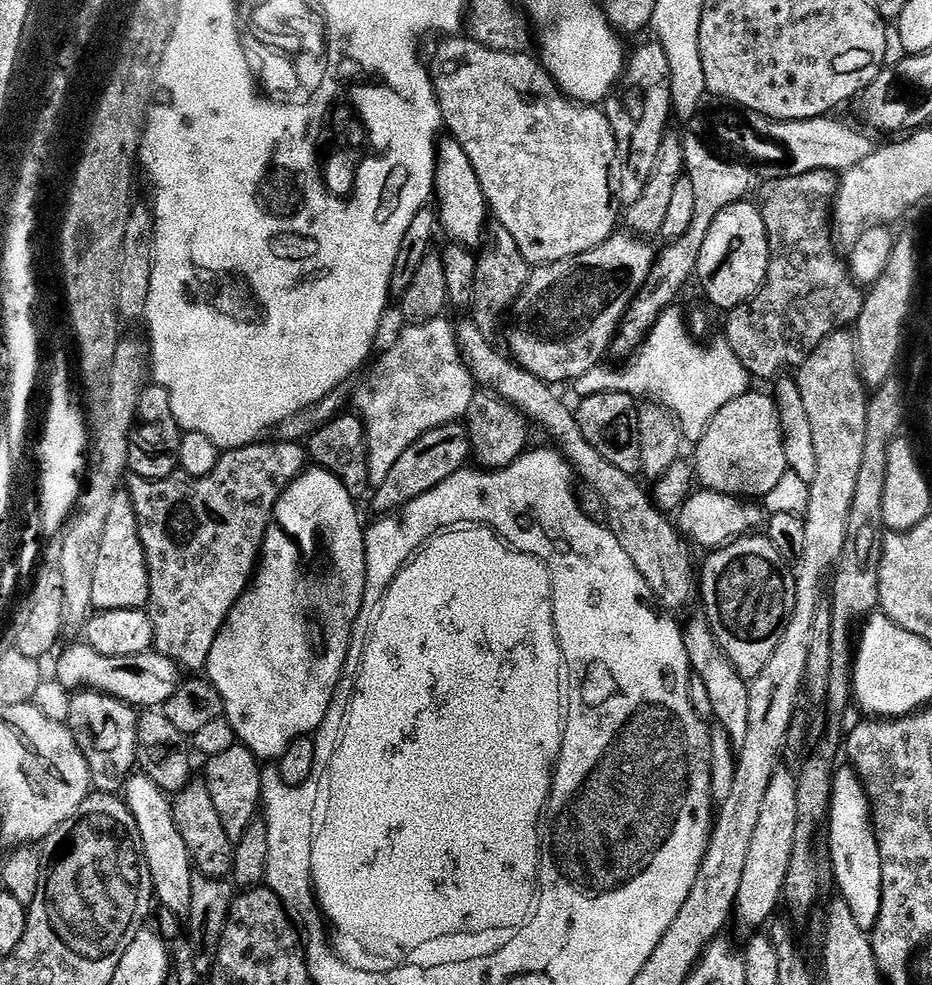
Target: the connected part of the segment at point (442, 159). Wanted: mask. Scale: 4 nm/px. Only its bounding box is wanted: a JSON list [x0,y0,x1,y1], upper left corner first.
[434,138,490,249]

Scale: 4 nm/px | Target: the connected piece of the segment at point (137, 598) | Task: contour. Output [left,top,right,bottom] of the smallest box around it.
[92,491,148,611]

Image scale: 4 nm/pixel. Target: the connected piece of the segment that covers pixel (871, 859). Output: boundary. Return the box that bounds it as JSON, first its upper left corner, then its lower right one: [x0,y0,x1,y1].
[826,768,882,933]

